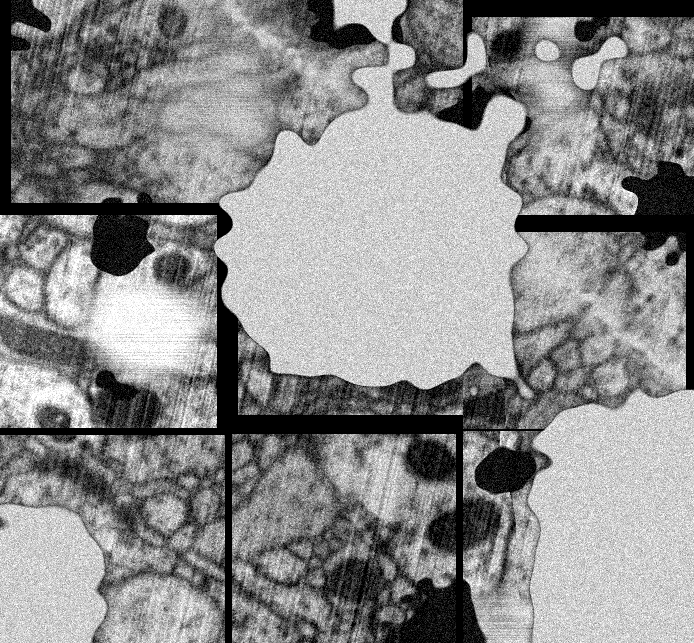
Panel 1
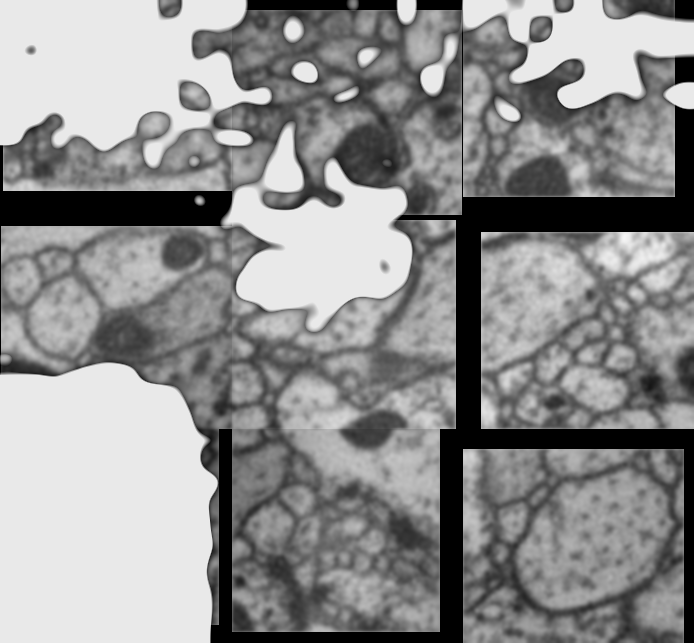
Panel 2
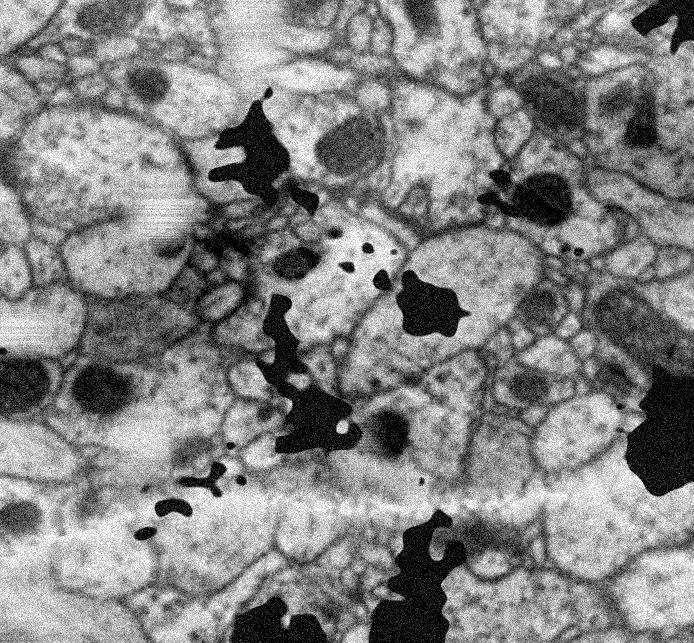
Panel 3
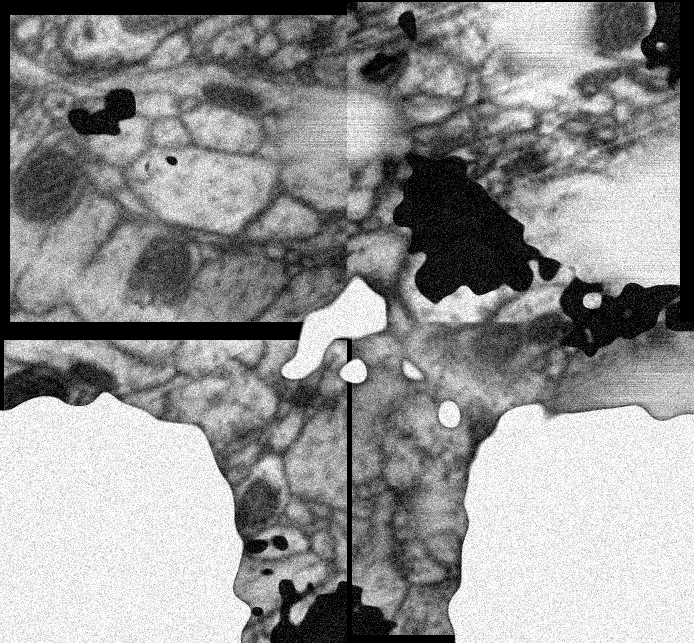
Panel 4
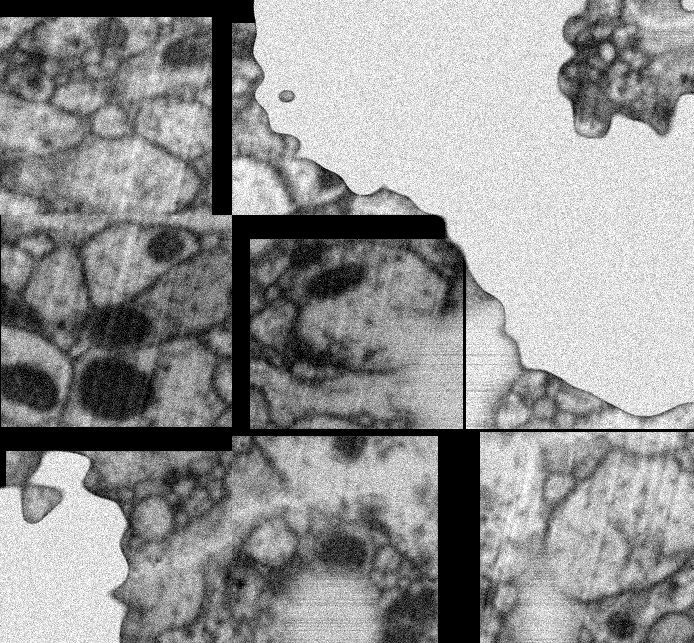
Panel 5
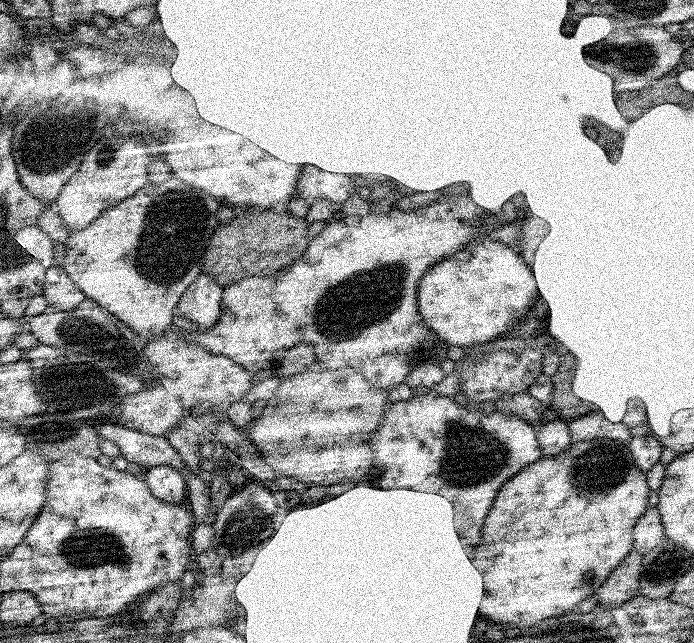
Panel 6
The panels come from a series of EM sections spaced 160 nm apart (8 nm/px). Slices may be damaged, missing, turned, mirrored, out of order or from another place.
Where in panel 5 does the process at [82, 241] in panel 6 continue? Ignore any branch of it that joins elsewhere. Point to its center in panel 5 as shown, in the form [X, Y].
[120, 263]

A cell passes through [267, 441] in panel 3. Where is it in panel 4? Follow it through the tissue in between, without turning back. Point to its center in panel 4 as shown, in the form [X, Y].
[259, 500]

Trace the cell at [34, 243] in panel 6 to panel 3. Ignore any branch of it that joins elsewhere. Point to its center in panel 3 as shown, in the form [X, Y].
[10, 272]

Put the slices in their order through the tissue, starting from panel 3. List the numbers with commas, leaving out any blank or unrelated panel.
3, 2, 5, 1, 4, 6

